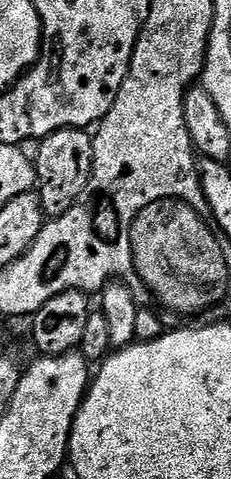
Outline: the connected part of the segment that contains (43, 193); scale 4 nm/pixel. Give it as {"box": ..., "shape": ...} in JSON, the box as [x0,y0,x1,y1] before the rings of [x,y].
{"box":[34,127,94,217],"shape":[[[67,127],[58,133],[50,133],[46,138],[39,140],[40,147],[34,151],[34,162],[36,165],[36,182],[38,194],[44,214],[55,217],[66,213],[74,205],[74,201],[86,189],[86,185],[92,176],[94,165],[93,136],[87,130]]]}

